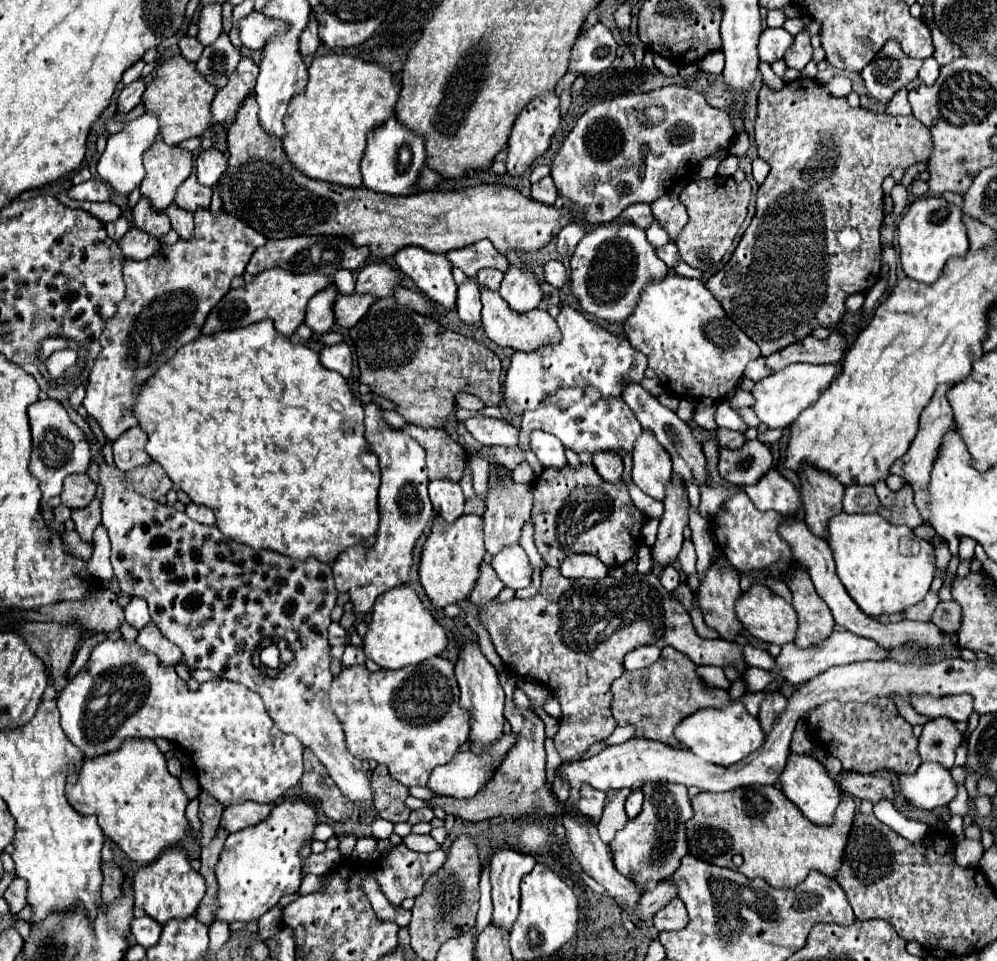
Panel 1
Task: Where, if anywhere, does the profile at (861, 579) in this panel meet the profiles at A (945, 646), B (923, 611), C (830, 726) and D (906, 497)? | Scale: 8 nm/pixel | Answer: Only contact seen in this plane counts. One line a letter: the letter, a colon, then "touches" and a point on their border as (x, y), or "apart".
A: touches (843, 584)
B: touches (917, 602)
C: apart
D: touches (892, 522)

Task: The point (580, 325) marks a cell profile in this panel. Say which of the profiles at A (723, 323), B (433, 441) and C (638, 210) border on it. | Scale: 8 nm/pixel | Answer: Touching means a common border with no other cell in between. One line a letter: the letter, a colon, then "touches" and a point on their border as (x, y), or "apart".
A: touches (637, 349)
B: apart
C: apart

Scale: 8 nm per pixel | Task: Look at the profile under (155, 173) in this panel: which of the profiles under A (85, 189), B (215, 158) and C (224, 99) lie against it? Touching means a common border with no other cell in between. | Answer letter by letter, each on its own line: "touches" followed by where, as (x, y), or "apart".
A: apart
B: touches (193, 163)
C: apart

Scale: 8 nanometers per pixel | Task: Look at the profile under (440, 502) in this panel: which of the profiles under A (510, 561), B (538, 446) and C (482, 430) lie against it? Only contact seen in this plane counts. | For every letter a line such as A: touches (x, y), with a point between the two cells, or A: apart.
A: apart
B: apart
C: apart

